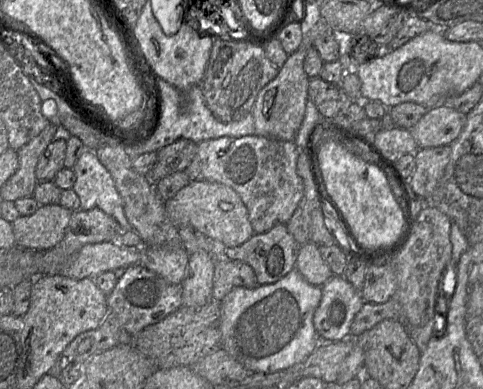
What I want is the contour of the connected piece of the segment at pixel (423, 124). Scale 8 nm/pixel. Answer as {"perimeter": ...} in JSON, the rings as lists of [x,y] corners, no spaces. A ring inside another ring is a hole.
{"perimeter":[[[444,104],[429,108],[410,132],[419,148],[450,146],[460,135],[465,123],[466,115]]]}

